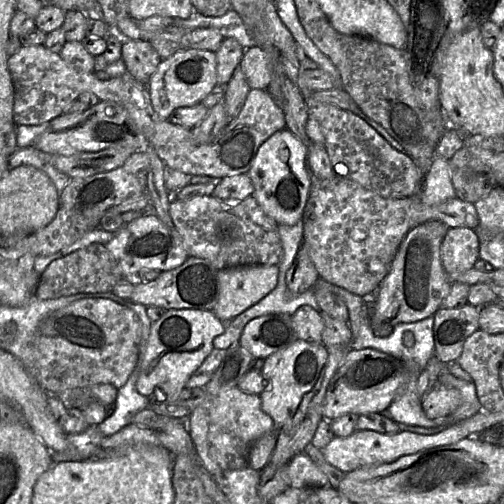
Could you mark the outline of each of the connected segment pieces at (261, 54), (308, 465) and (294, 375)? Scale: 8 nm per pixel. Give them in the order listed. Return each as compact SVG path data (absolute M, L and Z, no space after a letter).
M254 45L244 49L239 67L251 89L267 89L272 80L270 59L265 49Z
M304 453L294 455L287 463L289 488L327 487L329 477Z
M298 339L287 348L273 353L263 360L262 375L265 387L260 394L262 410L268 414L277 428L281 428L295 414L305 394L310 392L318 381L318 378L327 362L328 348L322 343Z

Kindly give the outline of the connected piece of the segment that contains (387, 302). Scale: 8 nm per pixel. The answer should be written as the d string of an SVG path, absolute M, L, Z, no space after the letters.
M431 219L409 231L376 295L368 298L373 301L373 325L388 322L393 327L399 323L417 322L435 314L441 308L451 288L440 258L440 245L447 229L448 226L443 221Z

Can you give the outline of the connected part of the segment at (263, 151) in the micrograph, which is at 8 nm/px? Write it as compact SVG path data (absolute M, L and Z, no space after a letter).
M289 129L275 132L261 144L248 175L254 186L253 196L268 216L278 224L293 225L301 221L309 196L311 173L307 163L307 146Z

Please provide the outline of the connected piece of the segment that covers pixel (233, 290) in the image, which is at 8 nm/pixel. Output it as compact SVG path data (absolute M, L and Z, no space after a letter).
M239 265L218 270L216 317L227 322L258 303L277 285L279 266Z

